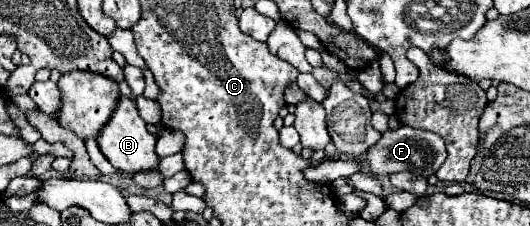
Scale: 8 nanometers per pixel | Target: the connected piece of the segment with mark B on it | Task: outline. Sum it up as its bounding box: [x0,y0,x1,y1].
[98,96,160,176]

